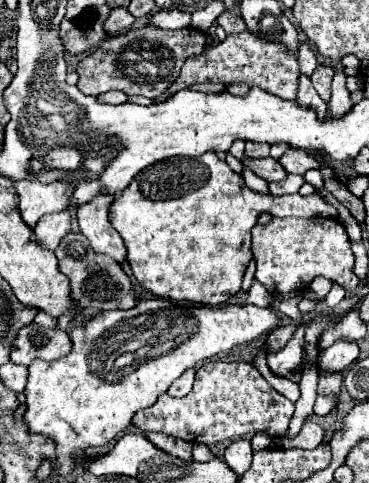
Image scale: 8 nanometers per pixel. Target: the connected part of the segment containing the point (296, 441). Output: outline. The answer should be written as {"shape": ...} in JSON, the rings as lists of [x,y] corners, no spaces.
{"shape":[[[306,420],[302,430],[294,438],[282,438],[278,448],[316,448],[322,442],[322,438],[324,430],[318,424]]]}

